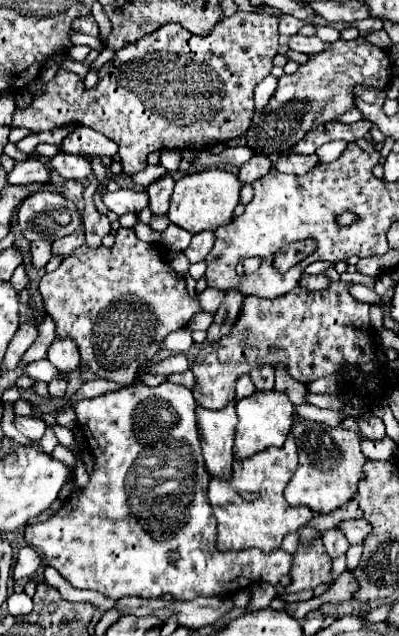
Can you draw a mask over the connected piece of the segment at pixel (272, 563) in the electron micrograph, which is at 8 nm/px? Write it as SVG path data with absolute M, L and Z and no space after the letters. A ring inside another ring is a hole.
M136 382L136 384L120 388L116 392L106 392L102 396L82 400L82 402L74 404L74 412L76 412L78 428L80 428L80 432L86 440L86 446L94 454L94 468L92 468L92 474L90 474L90 482L88 482L86 488L82 488L82 492L78 496L72 496L68 500L70 514L54 514L46 522L26 526L26 542L30 546L34 546L36 550L44 552L48 564L54 566L74 588L96 590L96 592L104 594L106 598L114 598L114 600L124 596L151 598L153 596L166 596L166 594L174 596L176 600L194 600L198 596L234 594L240 588L244 590L244 588L260 584L260 582L268 582L272 586L278 586L282 576L290 576L294 558L292 558L292 554L288 554L282 548L278 548L276 552L270 552L270 554L264 554L262 550L254 550L254 548L252 550L230 550L226 552L216 548L216 520L214 520L214 514L212 514L212 506L208 502L210 476L208 476L208 470L204 466L202 448L200 448L200 434L198 434L198 424L196 424L196 400L194 400L192 392L186 386L162 382L160 386L150 388L144 382Z

